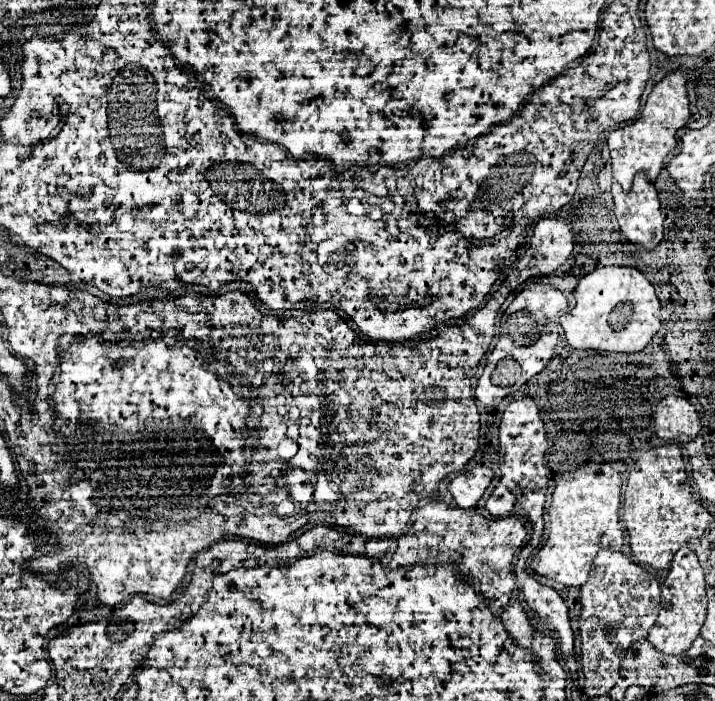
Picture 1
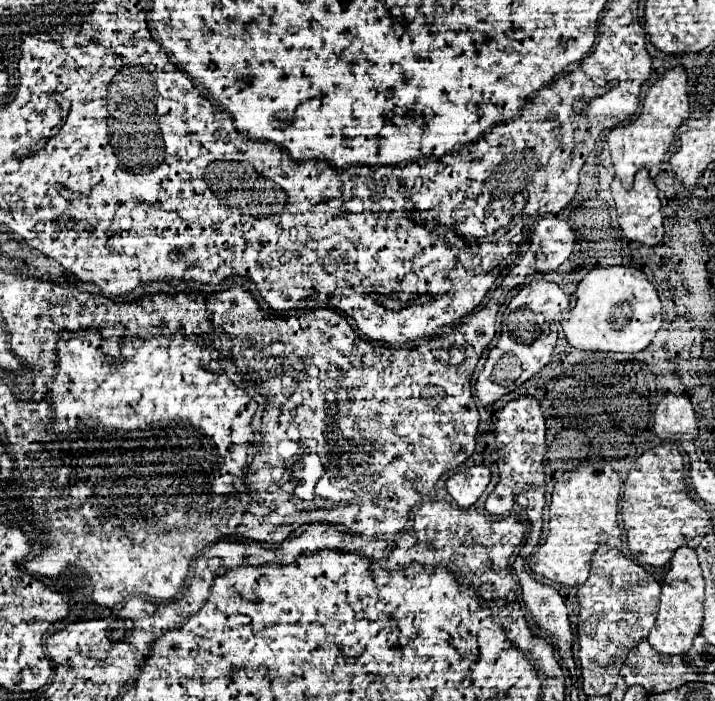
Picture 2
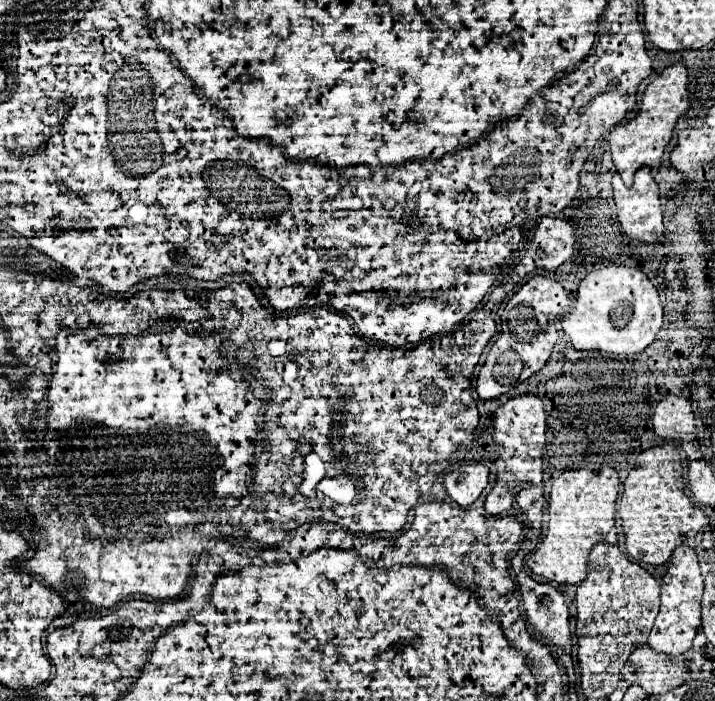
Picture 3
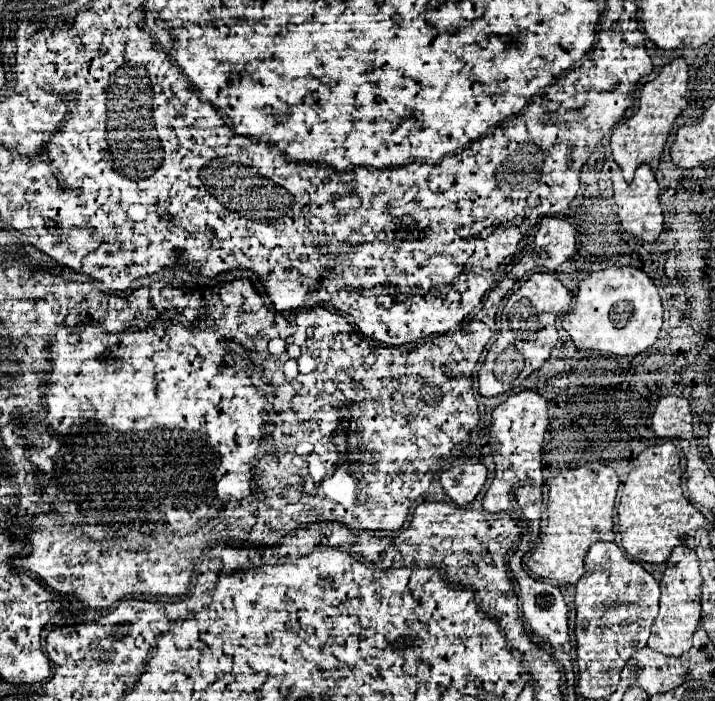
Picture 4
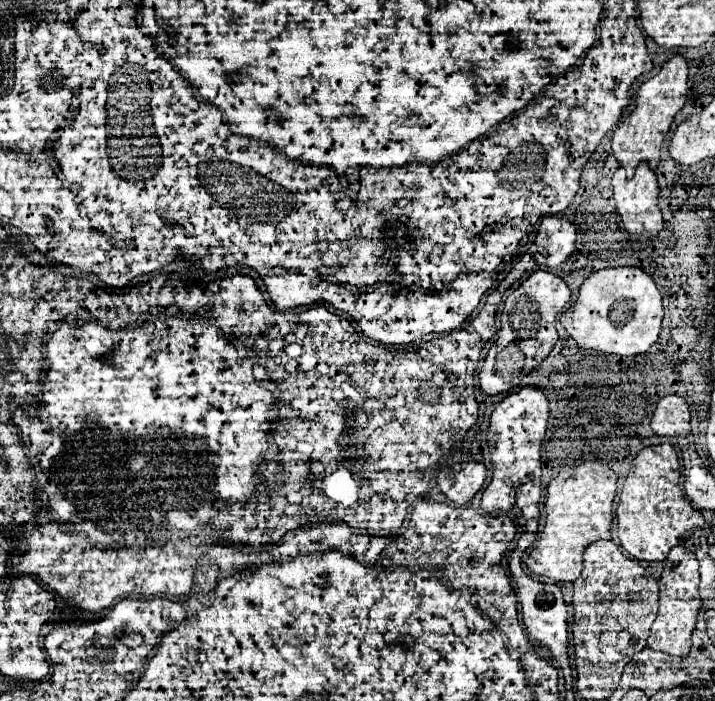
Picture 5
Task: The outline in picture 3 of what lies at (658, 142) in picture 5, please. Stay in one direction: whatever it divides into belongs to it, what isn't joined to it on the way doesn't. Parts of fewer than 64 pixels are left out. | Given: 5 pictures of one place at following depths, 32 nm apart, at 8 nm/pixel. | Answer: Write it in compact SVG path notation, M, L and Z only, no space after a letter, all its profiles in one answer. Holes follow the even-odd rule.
M676 62L676 64L668 66L646 88L638 116L634 120L628 120L628 122L612 128L612 132L608 136L608 144L610 144L610 152L612 152L612 160L614 160L616 172L622 176L626 186L632 186L632 180L634 180L634 174L636 174L638 168L648 166L652 170L652 174L660 168L664 150L666 150L668 142L672 140L674 126L688 110L686 84L688 84L686 66L682 62Z

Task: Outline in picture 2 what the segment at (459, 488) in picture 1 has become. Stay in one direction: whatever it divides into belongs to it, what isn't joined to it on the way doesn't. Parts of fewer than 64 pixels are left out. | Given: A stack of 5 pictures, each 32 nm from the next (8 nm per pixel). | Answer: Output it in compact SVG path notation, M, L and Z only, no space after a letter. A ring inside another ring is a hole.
M484 464L470 466L470 468L464 466L452 478L448 478L446 490L450 492L450 496L456 500L460 508L470 508L472 504L478 502L478 498L486 490L490 476L492 472Z

